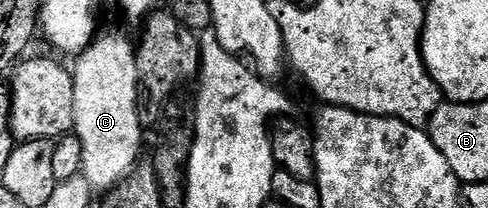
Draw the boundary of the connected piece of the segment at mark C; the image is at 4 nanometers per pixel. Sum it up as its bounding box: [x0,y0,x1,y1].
[74,36,143,190]

